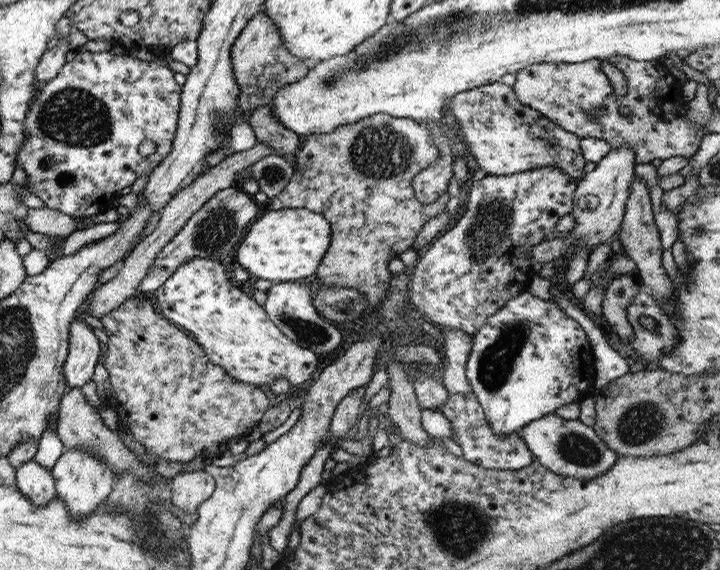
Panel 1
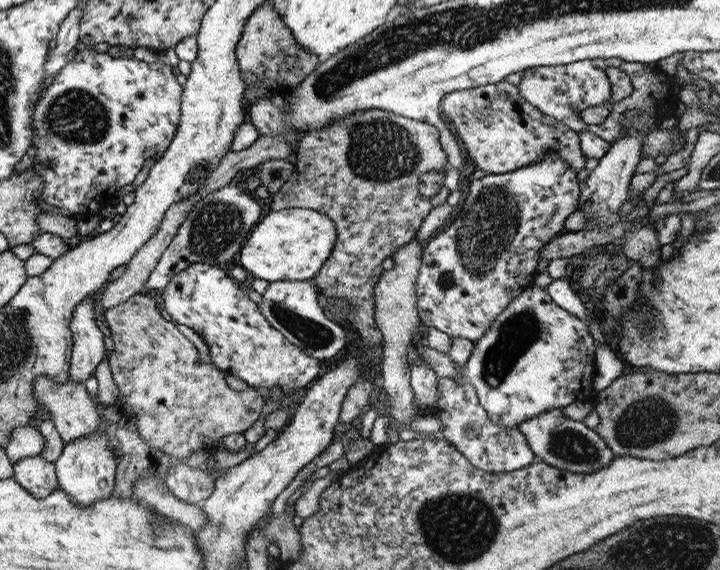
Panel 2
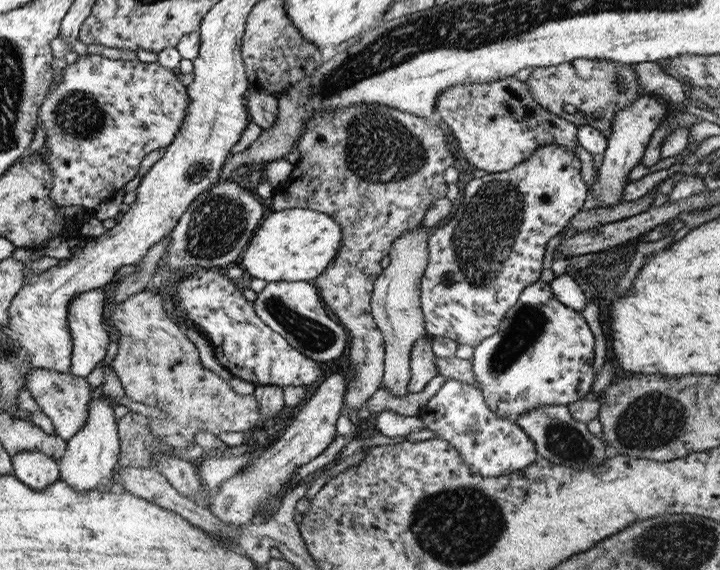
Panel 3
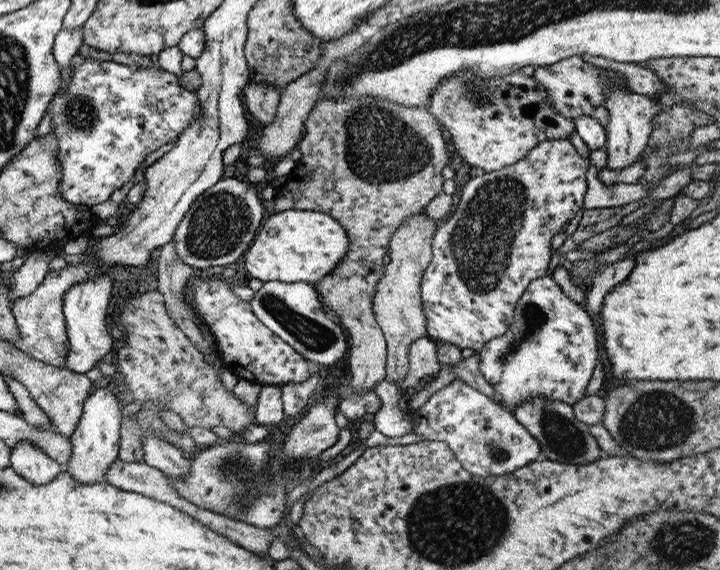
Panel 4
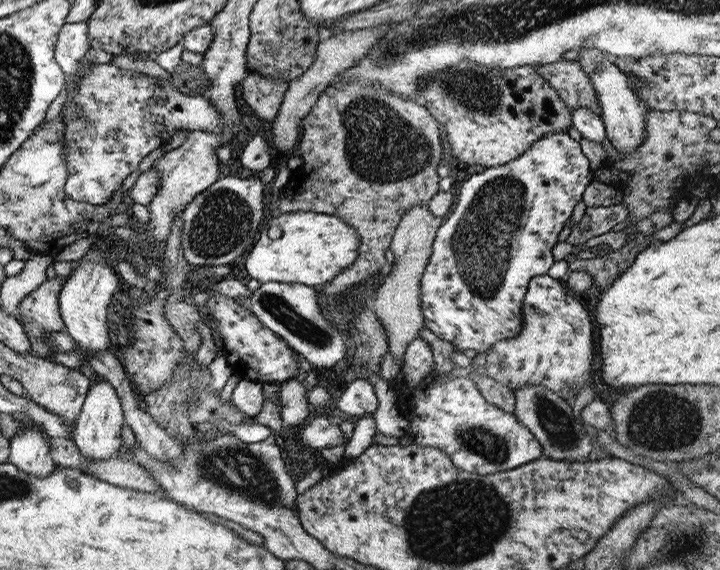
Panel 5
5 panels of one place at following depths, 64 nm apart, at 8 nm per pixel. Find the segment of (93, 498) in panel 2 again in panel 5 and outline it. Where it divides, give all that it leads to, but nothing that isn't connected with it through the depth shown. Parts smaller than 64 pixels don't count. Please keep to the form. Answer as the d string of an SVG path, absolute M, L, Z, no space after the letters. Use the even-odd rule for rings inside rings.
M101 379L87 390L73 427L73 444L79 450L79 454L85 456L87 462L109 460L115 457L122 444L120 426L123 423L122 408L117 394L111 384Z

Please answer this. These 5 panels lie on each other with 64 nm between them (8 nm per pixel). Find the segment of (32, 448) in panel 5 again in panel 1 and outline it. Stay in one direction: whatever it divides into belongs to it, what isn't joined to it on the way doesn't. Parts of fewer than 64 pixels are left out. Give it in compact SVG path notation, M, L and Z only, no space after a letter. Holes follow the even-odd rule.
M32 460L23 462L14 469L15 486L33 506L45 506L45 502L56 496L53 476L46 469Z

